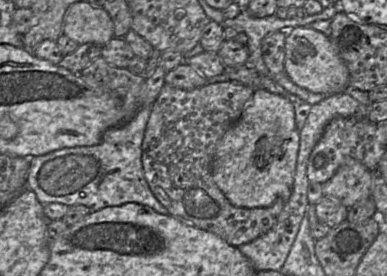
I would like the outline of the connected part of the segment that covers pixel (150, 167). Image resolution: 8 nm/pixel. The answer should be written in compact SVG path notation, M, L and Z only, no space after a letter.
M239 82L207 83L193 90L182 90L165 84L151 106L142 142L142 166L150 190L168 213L194 226L212 232L228 244L238 247L266 233L276 223L284 202L276 200L268 207L243 208L232 205L212 178L212 163L217 143L236 122L254 89Z

